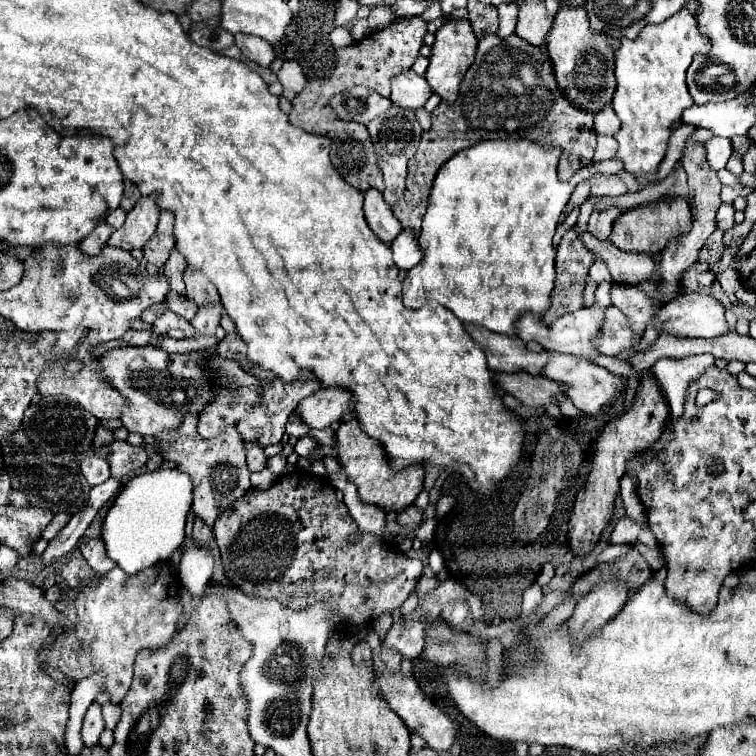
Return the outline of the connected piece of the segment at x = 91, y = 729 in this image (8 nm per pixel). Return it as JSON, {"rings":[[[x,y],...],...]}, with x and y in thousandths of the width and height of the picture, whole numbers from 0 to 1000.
{"rings":[[[122,931],[114,942],[111,958],[108,958],[108,981],[114,989],[122,989],[130,984],[130,976],[138,966],[138,952],[135,952],[135,939],[130,931]]]}

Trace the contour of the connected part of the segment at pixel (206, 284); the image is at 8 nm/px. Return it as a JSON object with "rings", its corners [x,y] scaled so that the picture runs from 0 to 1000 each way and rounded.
{"rings":[[[246,354],[243,373],[246,373],[246,392],[262,405],[272,399],[291,399],[288,386],[283,384],[283,376],[270,365],[270,360],[259,354]]]}

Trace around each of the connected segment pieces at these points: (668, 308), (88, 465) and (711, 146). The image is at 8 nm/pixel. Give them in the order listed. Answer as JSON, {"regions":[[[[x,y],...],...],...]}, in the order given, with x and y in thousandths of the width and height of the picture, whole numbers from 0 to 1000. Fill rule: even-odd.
{"regions":[[[[902,389],[899,394],[878,402],[870,413],[870,421],[854,434],[849,458],[860,458],[873,437],[886,437],[886,442],[897,442],[902,447],[947,447],[963,439],[963,429],[958,421],[958,405],[944,392],[937,389]]],[[[114,606],[106,611],[106,622],[119,643],[130,643],[146,632],[146,619],[138,606]]],[[[944,180],[942,185],[937,185],[934,190],[934,209],[939,212],[939,220],[944,225],[952,225],[960,220],[963,214],[963,183],[950,183]]]]}

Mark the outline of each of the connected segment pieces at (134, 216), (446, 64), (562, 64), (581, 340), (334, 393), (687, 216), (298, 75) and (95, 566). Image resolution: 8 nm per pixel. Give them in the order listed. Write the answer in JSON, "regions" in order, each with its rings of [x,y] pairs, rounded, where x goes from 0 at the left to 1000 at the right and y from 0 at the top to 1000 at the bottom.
{"regions":[[[[188,259],[180,267],[180,272],[169,280],[164,299],[146,312],[143,323],[161,331],[188,328],[198,317],[198,312],[206,307],[209,283],[212,283],[212,275],[204,267],[204,262]]],[[[590,26],[579,42],[577,42],[577,53],[571,58],[571,71],[569,71],[569,87],[563,93],[563,106],[571,116],[571,122],[577,122],[579,127],[585,127],[593,135],[601,135],[606,130],[606,119],[608,119],[608,108],[619,93],[619,87],[627,82],[627,71],[630,71],[630,58],[632,50],[624,42],[624,34],[619,26]]],[[[741,8],[733,21],[733,32],[722,50],[725,69],[733,87],[733,101],[741,119],[772,148],[791,148],[804,135],[815,119],[812,108],[812,66],[820,61],[820,53],[788,42],[778,34],[778,21],[770,8]]],[[[794,373],[791,384],[788,384],[788,399],[780,407],[770,407],[754,415],[746,415],[741,421],[735,421],[730,429],[720,429],[717,421],[709,421],[701,413],[693,413],[690,421],[685,421],[683,426],[683,444],[693,452],[712,452],[717,455],[722,463],[735,463],[735,466],[749,466],[749,468],[759,468],[765,474],[783,474],[791,466],[783,458],[783,447],[791,442],[791,431],[796,429],[796,415],[799,407],[807,405],[807,384],[810,384],[810,373]]],[[[429,511],[399,529],[392,545],[410,566],[434,566],[439,558],[452,556],[452,550],[468,548],[468,532],[460,516]]],[[[884,259],[878,265],[873,265],[865,275],[854,275],[854,272],[844,272],[836,278],[823,280],[810,299],[810,310],[807,310],[807,320],[828,333],[854,333],[860,339],[870,336],[886,315],[910,307],[915,299],[915,280],[913,280],[913,270],[907,262],[902,259]]],[[[378,79],[368,95],[368,106],[373,108],[376,116],[384,116],[389,122],[397,122],[405,111],[405,101],[392,79]]],[[[132,709],[106,717],[106,730],[108,730],[108,735],[114,738],[114,743],[122,749],[122,754],[127,759],[140,759],[140,757],[146,757],[153,749],[151,741],[143,738],[138,714]]]]}

